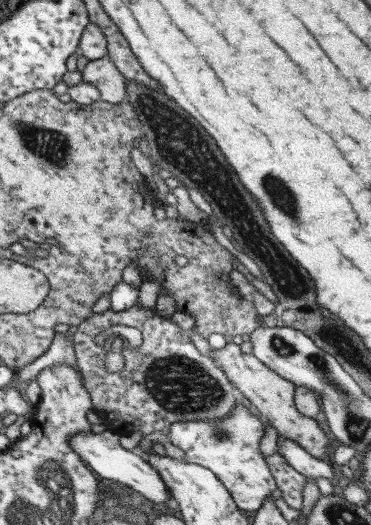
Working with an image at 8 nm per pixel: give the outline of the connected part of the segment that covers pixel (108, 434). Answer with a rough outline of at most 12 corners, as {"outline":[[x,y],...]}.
{"outline":[[75,433],[67,444],[101,478],[153,503],[171,494],[119,435]]}

